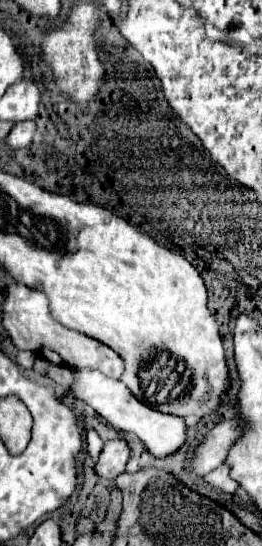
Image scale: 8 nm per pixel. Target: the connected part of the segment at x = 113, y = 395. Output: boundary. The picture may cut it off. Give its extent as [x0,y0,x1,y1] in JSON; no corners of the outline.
[70,369,186,457]

